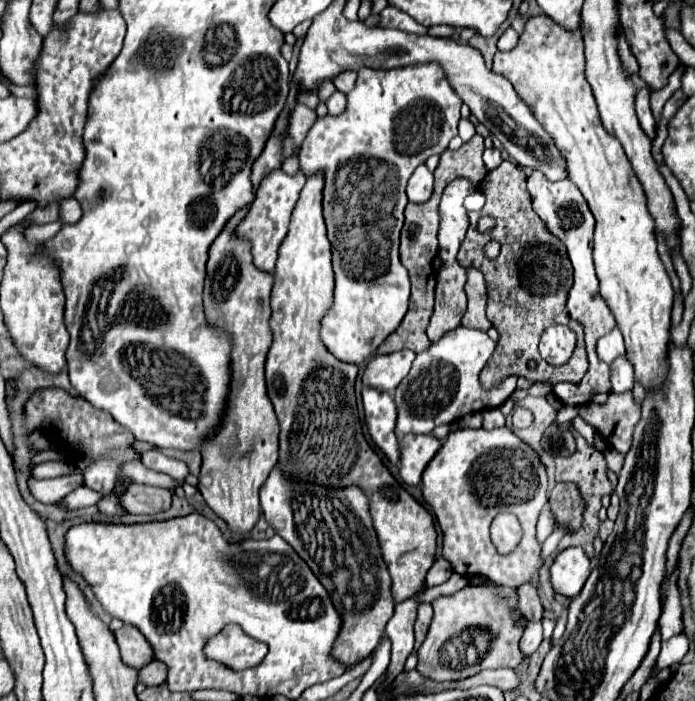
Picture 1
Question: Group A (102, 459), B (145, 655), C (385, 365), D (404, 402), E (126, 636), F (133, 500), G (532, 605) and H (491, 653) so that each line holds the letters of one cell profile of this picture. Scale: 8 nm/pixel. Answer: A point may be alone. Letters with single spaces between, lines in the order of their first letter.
A
B E
C
D
F
G
H

